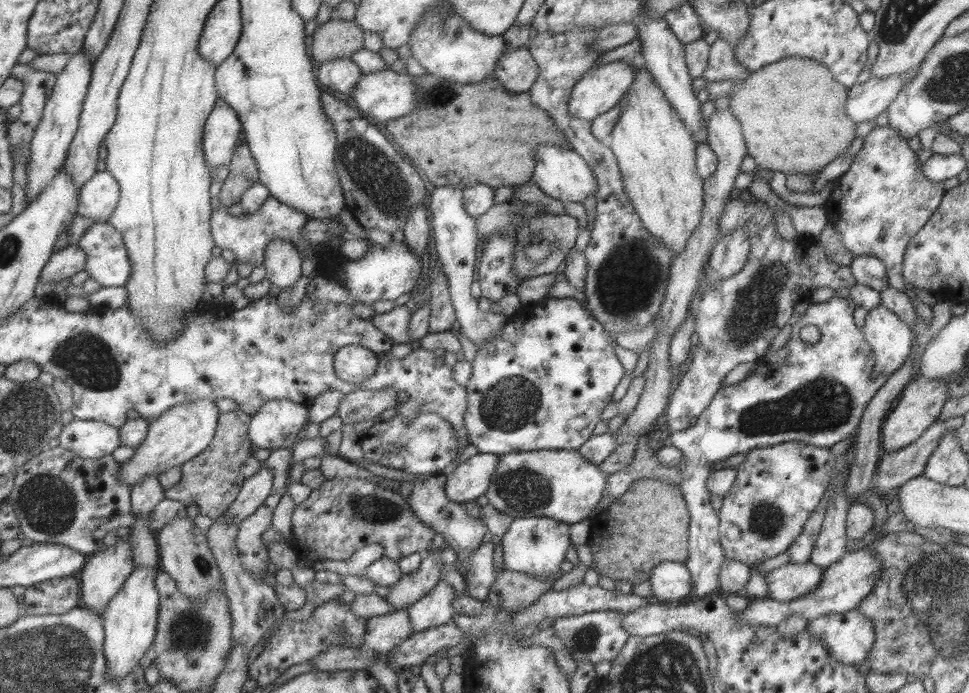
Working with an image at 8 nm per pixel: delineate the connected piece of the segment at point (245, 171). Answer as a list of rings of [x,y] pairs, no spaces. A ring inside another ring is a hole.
[[[246,143],[234,149],[227,168],[228,175],[224,178],[221,192],[217,196],[220,207],[223,208],[238,204],[243,193],[258,182],[257,165]]]

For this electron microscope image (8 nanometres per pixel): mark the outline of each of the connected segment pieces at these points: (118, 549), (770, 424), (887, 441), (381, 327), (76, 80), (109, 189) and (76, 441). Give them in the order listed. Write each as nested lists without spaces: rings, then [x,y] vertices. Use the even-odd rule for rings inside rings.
[[[117,538],[113,547],[107,547],[93,554],[87,563],[77,574],[79,580],[80,606],[91,611],[93,615],[102,615],[107,607],[107,603],[115,593],[119,591],[125,579],[127,579],[133,571],[133,557],[131,557],[131,543],[129,538]]]
[[[835,294],[825,302],[809,302],[802,315],[790,325],[790,339],[776,351],[767,351],[756,360],[749,374],[728,386],[721,386],[714,392],[707,408],[697,417],[694,424],[670,434],[668,444],[678,448],[684,456],[677,467],[680,468],[680,491],[684,498],[688,515],[688,556],[683,562],[691,576],[691,594],[676,604],[697,601],[712,594],[719,588],[717,575],[723,563],[723,549],[719,545],[719,528],[717,511],[709,503],[709,492],[705,479],[710,474],[711,463],[729,458],[735,453],[745,454],[752,448],[770,447],[787,441],[801,441],[816,447],[830,448],[836,442],[845,440],[857,429],[860,416],[875,391],[883,386],[887,373],[875,372],[875,357],[871,347],[863,338],[862,330],[853,322],[855,303],[849,298],[840,298]],[[806,325],[813,325],[821,333],[815,343],[801,340],[798,330]]]
[[[915,376],[901,391],[895,400],[891,410],[886,414],[881,425],[881,446],[885,452],[898,451],[900,448],[910,445],[931,423],[947,400],[946,384],[944,380],[931,380]]]
[[[395,305],[389,312],[374,313],[369,320],[392,344],[409,344],[412,349],[415,349],[419,347],[419,341],[409,340],[409,334],[407,334],[411,311],[411,305]]]
[[[83,48],[71,56],[67,61],[65,69],[54,76],[54,86],[52,87],[47,102],[43,107],[43,116],[39,124],[35,126],[35,132],[30,138],[28,146],[28,157],[26,158],[26,180],[25,182],[25,203],[29,205],[35,197],[45,189],[62,166],[66,159],[66,152],[77,132],[79,126],[79,116],[81,114],[81,105],[87,94],[87,88],[91,80],[91,61],[83,53]]]
[[[97,171],[79,189],[79,204],[76,214],[83,218],[107,222],[119,201],[119,185],[105,171]]]
[[[79,420],[62,425],[58,445],[79,458],[99,458],[120,445],[118,428],[95,420]]]

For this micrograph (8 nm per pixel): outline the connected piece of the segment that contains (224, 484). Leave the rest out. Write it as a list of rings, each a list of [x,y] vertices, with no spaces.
[[[234,409],[220,413],[217,417],[215,432],[210,443],[197,456],[180,465],[181,478],[177,484],[164,491],[169,500],[179,501],[191,508],[195,513],[217,518],[235,500],[244,478],[239,467],[250,453],[252,444],[247,436],[250,416]]]

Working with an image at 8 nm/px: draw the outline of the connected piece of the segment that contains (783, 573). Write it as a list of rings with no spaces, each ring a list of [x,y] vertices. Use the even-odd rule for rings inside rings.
[[[808,562],[785,564],[763,574],[767,596],[775,601],[789,601],[813,592],[821,582],[823,570]]]

